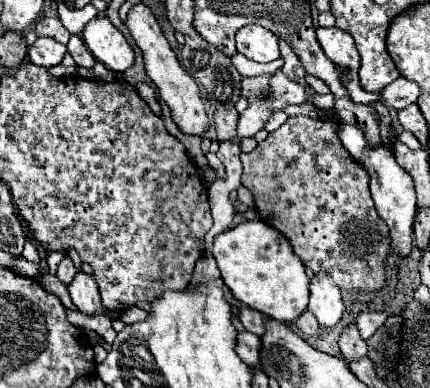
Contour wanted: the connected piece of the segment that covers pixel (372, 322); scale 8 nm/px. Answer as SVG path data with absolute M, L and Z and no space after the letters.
M361 312L357 316L357 328L359 328L363 340L367 340L377 328L381 328L387 318L389 318L387 312Z

